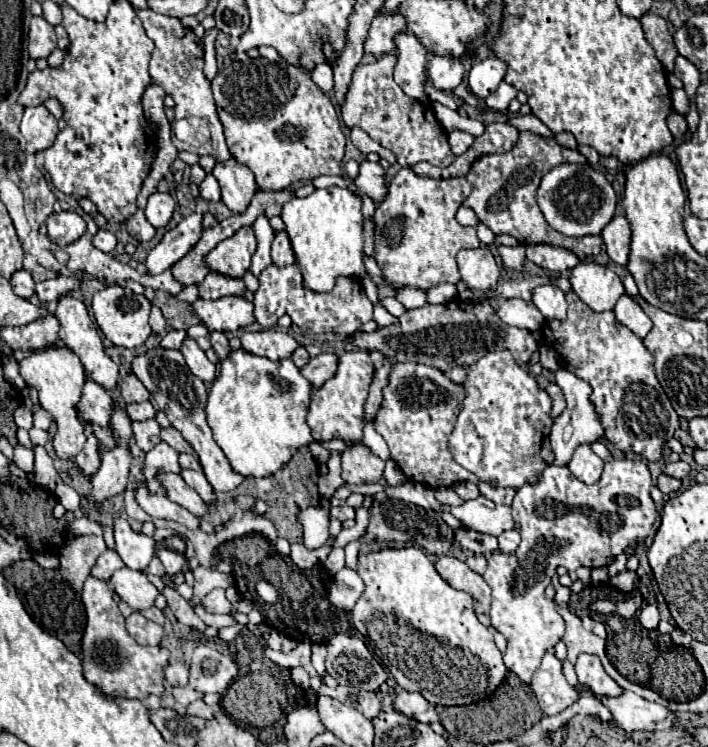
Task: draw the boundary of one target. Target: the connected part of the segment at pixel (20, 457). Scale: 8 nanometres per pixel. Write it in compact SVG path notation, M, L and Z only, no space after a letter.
M21 445L15 447L15 465L21 467L21 471L33 473L33 469L35 469L35 459L33 457L35 457L33 449L25 449Z

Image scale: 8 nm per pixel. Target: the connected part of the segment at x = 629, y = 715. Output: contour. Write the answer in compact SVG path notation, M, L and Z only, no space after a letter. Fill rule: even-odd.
M631 691L621 697L599 697L613 713L615 723L625 731L663 731L677 723L677 715L659 703L651 703Z

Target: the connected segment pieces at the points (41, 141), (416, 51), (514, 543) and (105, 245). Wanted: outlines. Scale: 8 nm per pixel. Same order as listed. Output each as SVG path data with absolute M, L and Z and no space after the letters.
M27 107L21 119L21 133L27 139L27 151L37 153L53 145L57 137L57 119L47 107Z
M399 33L395 35L397 43L397 65L395 65L395 81L397 85L417 101L429 101L425 91L427 81L427 51L421 47L415 35Z
M505 531L505 533L501 533L499 537L499 549L503 551L503 553L513 553L517 547L519 547L519 543L521 543L521 535L519 535L519 531Z
M99 229L99 233L93 237L93 245L95 245L97 249L101 249L103 253L111 253L111 251L115 249L117 241L115 241L115 235L113 235L111 231Z

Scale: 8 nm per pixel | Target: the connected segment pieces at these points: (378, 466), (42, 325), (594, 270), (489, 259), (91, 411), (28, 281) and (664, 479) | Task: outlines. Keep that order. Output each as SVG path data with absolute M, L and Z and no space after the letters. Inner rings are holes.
M353 443L341 453L341 477L345 483L377 483L385 463L363 443Z
M47 315L25 327L5 327L1 329L1 337L11 349L29 351L57 341L59 329L61 329L61 323L57 323L57 317Z
M581 261L577 267L573 267L569 281L581 301L593 311L613 309L617 299L625 293L617 273L595 261Z
M487 247L461 249L457 253L457 265L459 265L461 279L467 283L469 289L487 291L497 285L499 267Z
M85 381L83 395L79 401L79 411L85 421L107 425L113 415L113 407L115 407L115 401L109 391L105 391L103 387L97 387L97 383L93 381Z
M25 269L13 273L13 277L11 277L11 287L13 287L13 291L15 291L19 297L25 297L25 299L29 299L29 297L35 293L35 281L33 281L31 273L25 271Z
M661 473L659 479L657 479L657 487L661 489L663 495L671 495L671 493L675 493L681 487L681 481L675 479L675 477L669 477L665 473Z

